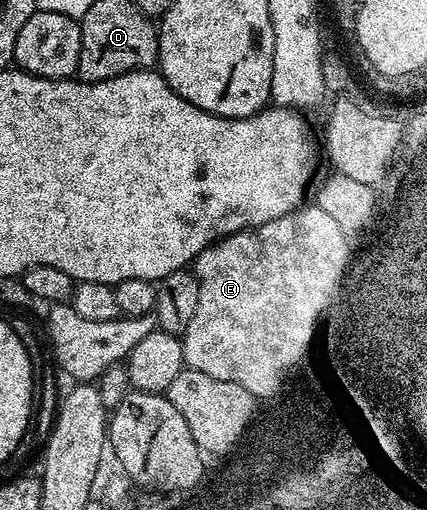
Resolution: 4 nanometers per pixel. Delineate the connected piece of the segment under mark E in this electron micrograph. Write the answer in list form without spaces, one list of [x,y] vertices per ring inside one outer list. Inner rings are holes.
[[[302,206],[283,218],[210,244],[191,265],[201,290],[195,318],[191,318],[183,333],[186,365],[213,378],[241,383],[254,392],[273,392],[282,373],[305,351],[318,309],[336,283],[344,262],[345,244],[337,222],[327,210],[316,206]]]

